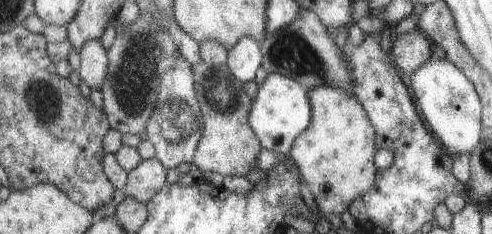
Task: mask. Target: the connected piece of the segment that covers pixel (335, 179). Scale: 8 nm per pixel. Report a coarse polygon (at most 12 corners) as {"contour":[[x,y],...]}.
{"contour":[[337,86],[310,92],[313,121],[290,156],[323,215],[370,192],[366,108]]}

